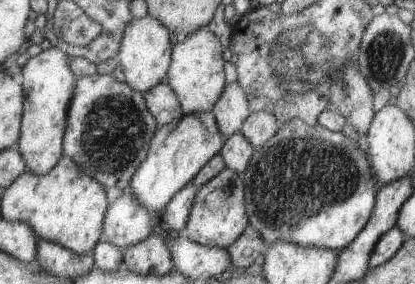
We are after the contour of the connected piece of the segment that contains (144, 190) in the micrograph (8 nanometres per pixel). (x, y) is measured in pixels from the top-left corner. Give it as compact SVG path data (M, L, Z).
M212 110L184 114L177 121L156 129L147 157L136 169L129 189L153 215L162 214L172 230L182 232L197 193L193 178L221 151L225 142Z

